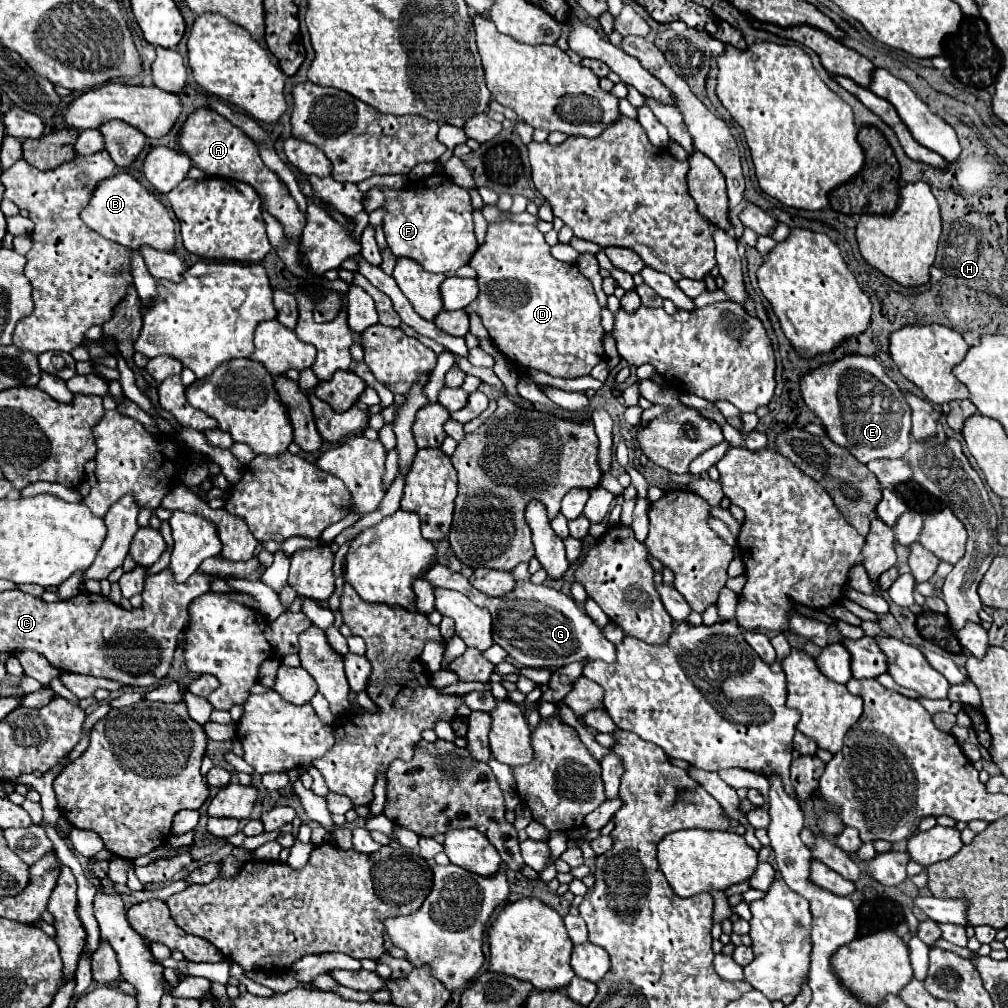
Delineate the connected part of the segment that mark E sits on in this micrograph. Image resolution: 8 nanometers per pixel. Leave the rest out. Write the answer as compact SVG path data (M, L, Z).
M846 354L838 362L822 364L800 378L800 394L804 404L822 420L826 436L834 440L838 446L844 446L862 464L878 458L902 458L908 452L910 408L896 382L890 380L890 376L878 360L864 354Z

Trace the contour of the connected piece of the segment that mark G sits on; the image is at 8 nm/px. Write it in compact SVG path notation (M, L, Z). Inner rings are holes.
M520 563L512 574L516 584L512 592L500 598L488 597L482 592L476 592L472 584L462 576L450 572L442 564L434 564L422 576L428 584L436 588L450 588L466 595L474 604L488 608L492 614L492 638L494 642L508 652L522 666L530 668L560 668L576 660L604 660L610 662L614 658L614 644L608 642L602 630L586 616L584 610L576 606L576 602L544 584L532 584L532 574L528 570L528 563Z

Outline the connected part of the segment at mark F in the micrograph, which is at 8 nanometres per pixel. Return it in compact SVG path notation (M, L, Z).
M432 174L424 180L412 182L402 190L372 190L366 196L364 202L364 210L372 212L376 208L384 206L388 212L384 216L384 232L386 232L386 242L392 250L394 256L408 256L412 260L416 260L418 264L422 264L424 270L428 272L454 272L460 266L468 264L468 260L472 258L472 254L478 248L478 240L474 234L474 222L472 222L472 204L470 204L470 196L464 188L460 188L458 184L452 182L452 178L448 178L446 174Z

